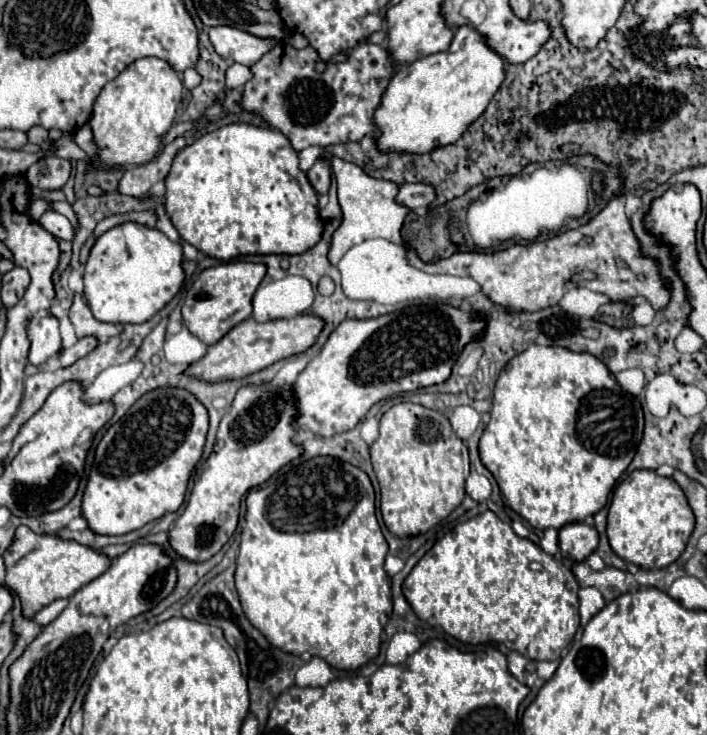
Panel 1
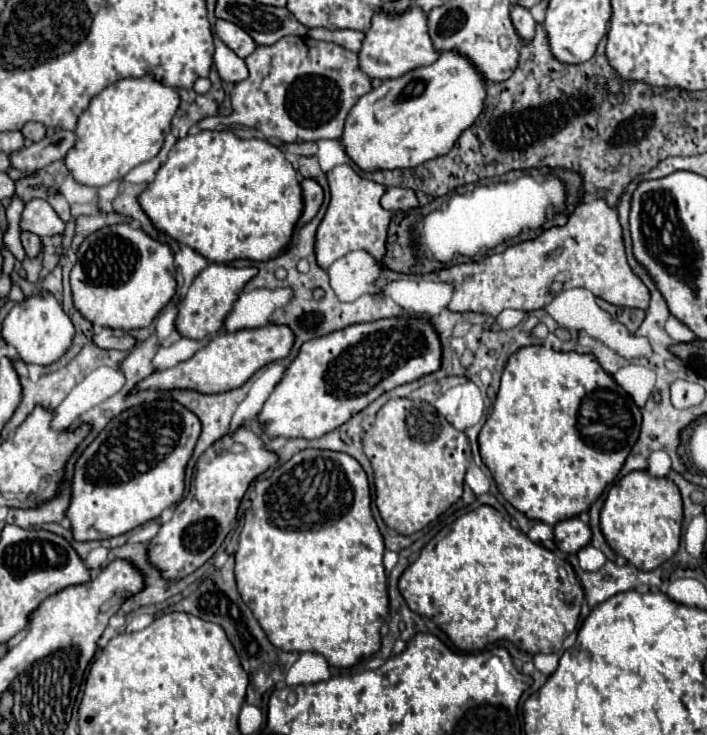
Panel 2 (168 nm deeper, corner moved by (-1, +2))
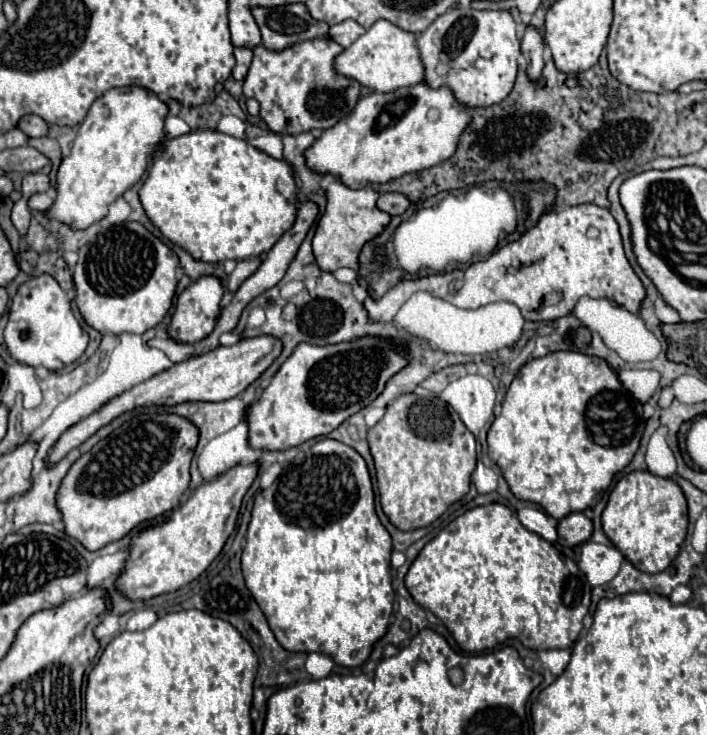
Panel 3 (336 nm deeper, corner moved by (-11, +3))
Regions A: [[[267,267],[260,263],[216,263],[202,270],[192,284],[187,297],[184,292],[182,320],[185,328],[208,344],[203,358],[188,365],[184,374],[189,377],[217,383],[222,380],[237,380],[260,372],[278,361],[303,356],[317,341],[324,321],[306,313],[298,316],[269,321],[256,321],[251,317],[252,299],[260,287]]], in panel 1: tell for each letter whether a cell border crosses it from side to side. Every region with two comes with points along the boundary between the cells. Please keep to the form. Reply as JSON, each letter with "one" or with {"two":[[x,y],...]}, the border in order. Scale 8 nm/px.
{"A":{"two":[[250,317],[243,319],[231,327],[215,343],[208,345]]}}

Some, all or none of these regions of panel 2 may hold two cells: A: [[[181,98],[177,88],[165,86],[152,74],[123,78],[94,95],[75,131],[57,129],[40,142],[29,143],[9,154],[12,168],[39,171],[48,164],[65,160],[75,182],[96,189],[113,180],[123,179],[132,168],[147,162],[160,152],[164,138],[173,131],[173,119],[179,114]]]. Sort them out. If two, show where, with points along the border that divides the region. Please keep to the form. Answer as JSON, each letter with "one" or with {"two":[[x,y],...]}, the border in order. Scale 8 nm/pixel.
{"A":{"two":[[75,131],[76,141],[64,156],[65,159]]}}

